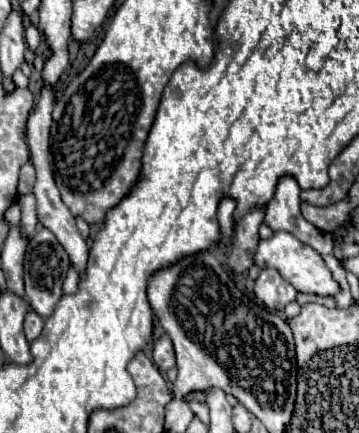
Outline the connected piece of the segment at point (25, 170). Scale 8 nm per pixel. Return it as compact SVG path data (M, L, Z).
M25 163L21 167L21 177L19 177L19 195L31 193L33 191L33 181L35 181L35 169L31 163Z

